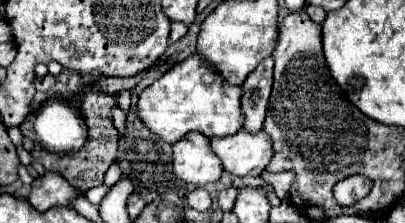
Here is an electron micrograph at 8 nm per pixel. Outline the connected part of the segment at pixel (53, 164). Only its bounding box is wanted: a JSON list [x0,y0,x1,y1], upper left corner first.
[32,73,118,193]

